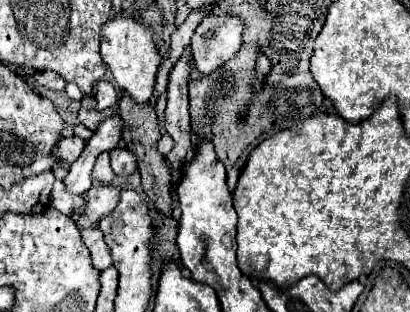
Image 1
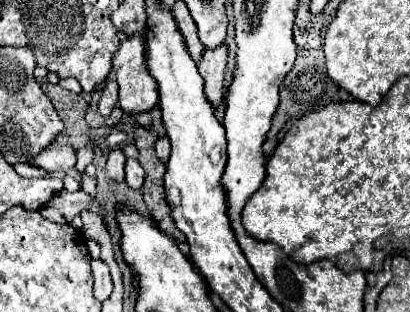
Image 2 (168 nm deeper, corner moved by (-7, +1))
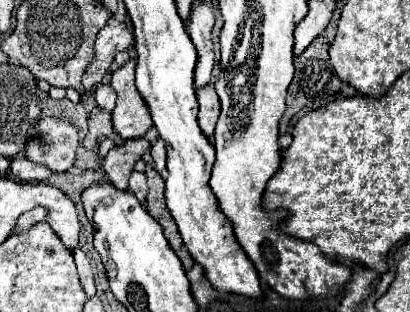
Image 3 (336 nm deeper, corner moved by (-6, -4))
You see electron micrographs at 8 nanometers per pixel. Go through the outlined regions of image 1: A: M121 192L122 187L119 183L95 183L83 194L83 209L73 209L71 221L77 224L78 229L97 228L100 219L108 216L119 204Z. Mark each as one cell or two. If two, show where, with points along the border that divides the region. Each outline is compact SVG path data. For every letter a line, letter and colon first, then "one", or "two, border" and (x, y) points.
A: one

